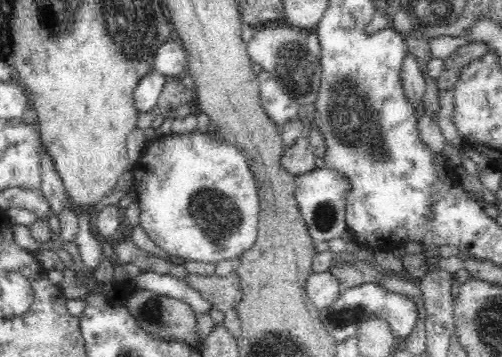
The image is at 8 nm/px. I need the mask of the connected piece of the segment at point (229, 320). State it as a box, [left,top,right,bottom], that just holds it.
[186,272,242,340]

